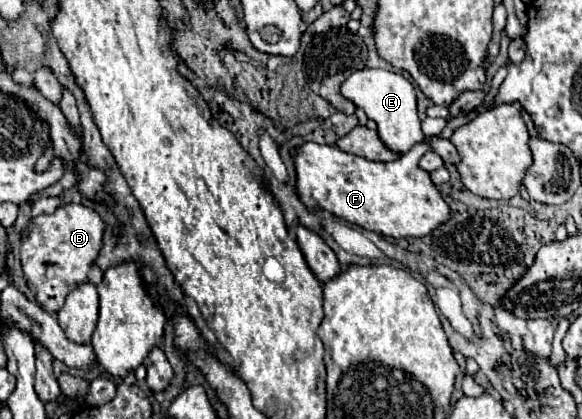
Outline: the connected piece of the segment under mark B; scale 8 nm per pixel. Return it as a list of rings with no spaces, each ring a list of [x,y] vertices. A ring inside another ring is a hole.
[[[64,205],[52,215],[40,215],[28,223],[28,233],[22,239],[22,269],[38,305],[46,313],[56,313],[66,295],[80,283],[86,283],[86,273],[92,267],[102,247],[104,223],[96,211],[84,205]]]

